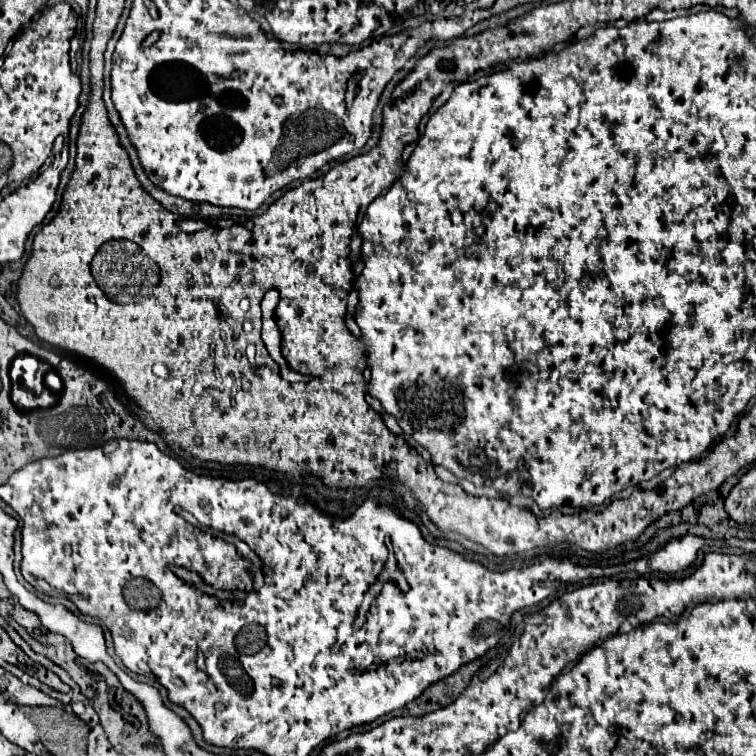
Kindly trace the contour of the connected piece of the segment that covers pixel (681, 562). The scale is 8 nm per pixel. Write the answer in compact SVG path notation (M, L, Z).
M684 536L680 540L672 540L666 548L658 550L650 558L640 558L627 562L626 569L636 571L639 575L656 570L664 574L676 574L680 570L690 568L696 562L698 550L704 548L706 540L698 536Z

